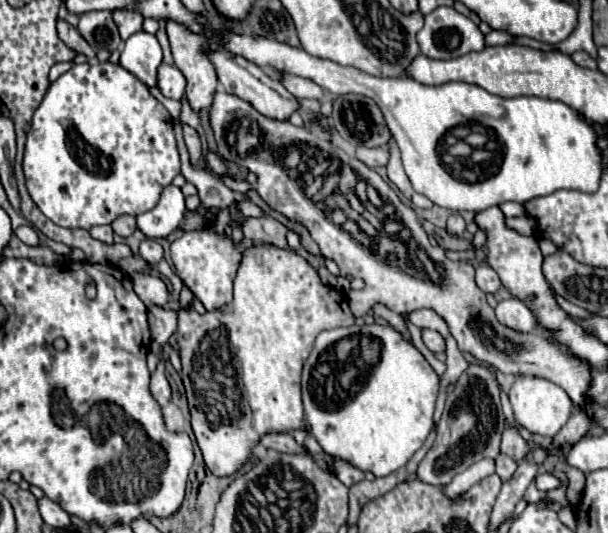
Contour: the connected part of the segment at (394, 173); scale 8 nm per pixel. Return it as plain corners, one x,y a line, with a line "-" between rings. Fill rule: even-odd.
390,140
388,144
386,144
386,148
388,148
388,154
390,154
390,158
388,158
388,164
386,164
386,172
388,172
388,178
390,178
390,182
414,204
414,206
418,206
418,208
432,208
434,204
430,202
430,200
426,200
426,196
418,196
416,192
414,192
414,188
412,188
412,184
410,184
410,180
408,180
408,176
406,176
406,172
404,172
404,168
402,168
402,160
400,160
400,150
398,150
398,146
396,146
396,142
394,140

